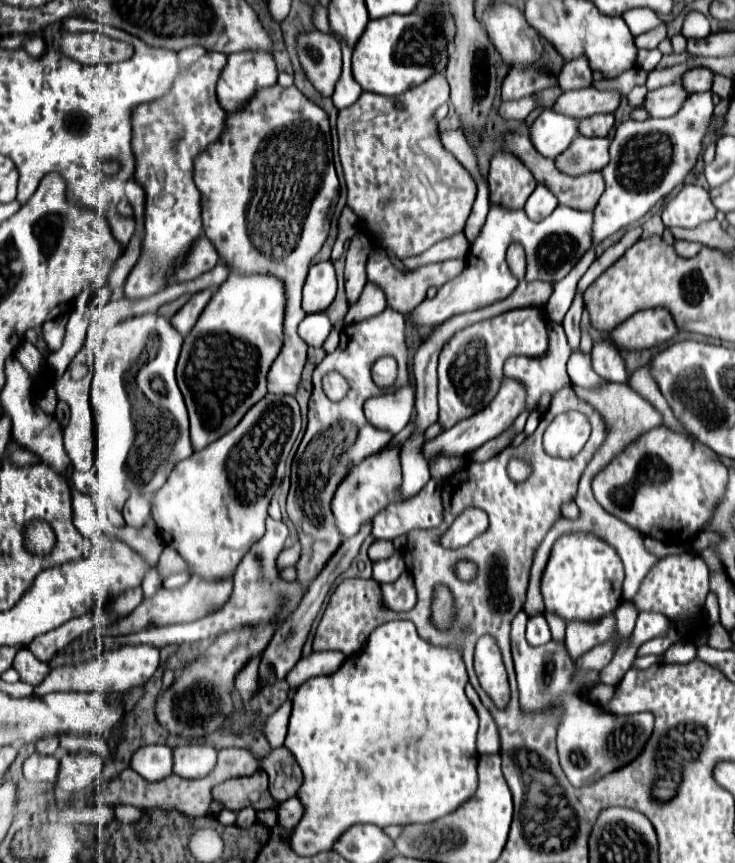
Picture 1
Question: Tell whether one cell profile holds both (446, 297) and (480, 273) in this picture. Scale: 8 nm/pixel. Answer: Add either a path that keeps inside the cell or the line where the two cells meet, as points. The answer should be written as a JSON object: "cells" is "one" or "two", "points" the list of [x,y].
{"cells":"one","points":[[464,288]]}

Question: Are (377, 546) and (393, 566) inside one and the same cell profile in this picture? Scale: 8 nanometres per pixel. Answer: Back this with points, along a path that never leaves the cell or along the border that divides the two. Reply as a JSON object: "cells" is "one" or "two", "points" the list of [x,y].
{"cells":"two","points":[[373,562],[381,561],[382,559],[387,559],[388,557],[394,555],[396,551]]}

